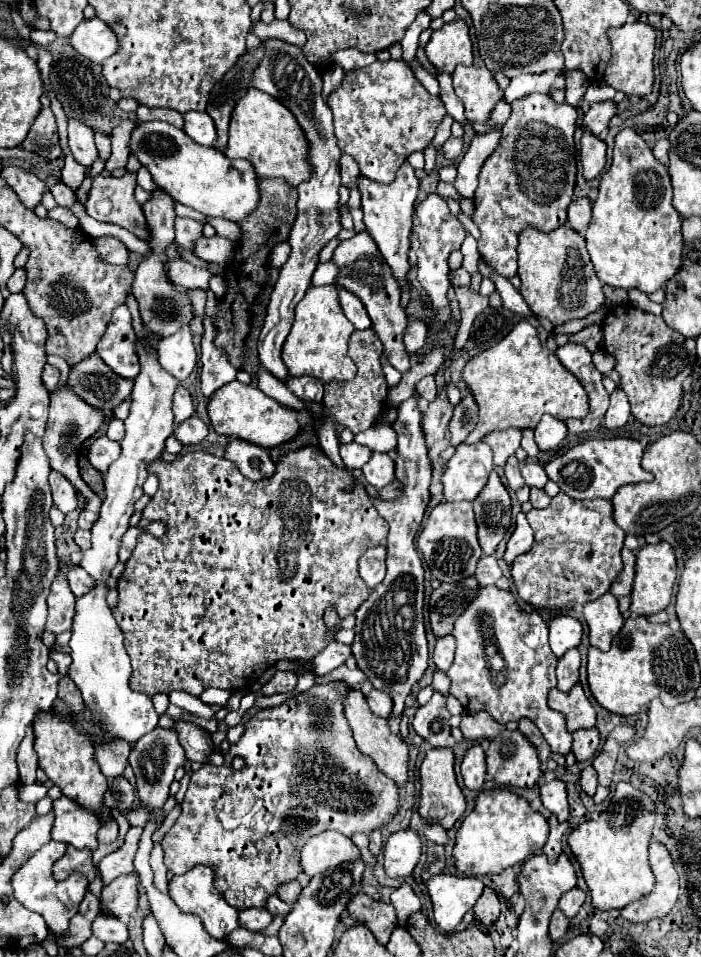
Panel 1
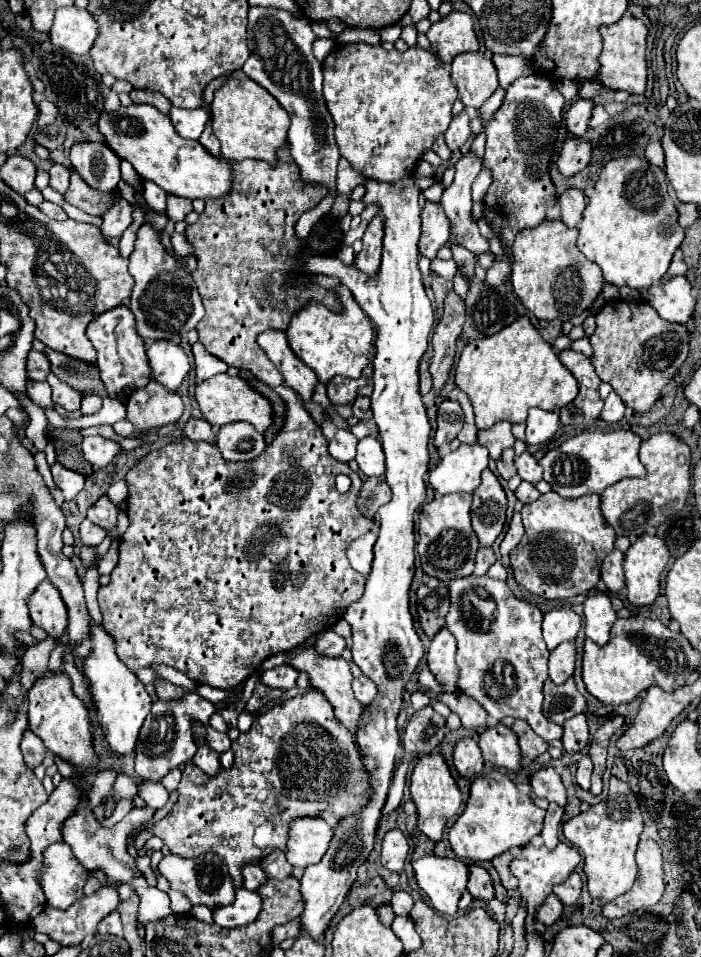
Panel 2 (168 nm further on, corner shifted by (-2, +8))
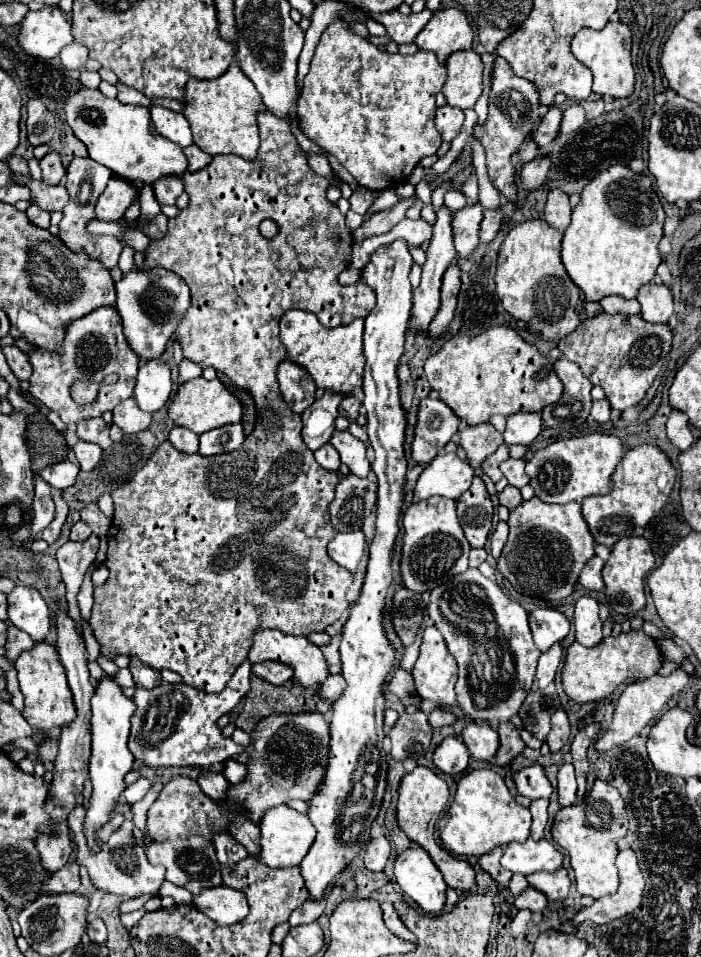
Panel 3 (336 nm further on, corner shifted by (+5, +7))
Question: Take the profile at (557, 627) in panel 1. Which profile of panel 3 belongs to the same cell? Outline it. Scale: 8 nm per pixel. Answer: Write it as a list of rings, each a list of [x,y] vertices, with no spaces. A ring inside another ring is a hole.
[[[536,609],[530,613],[530,631],[536,647],[546,651],[570,633],[570,621],[556,609]]]

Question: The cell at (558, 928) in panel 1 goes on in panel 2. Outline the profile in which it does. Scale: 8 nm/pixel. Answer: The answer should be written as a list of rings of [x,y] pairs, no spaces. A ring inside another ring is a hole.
[[[549,894],[549,896],[545,898],[545,902],[537,908],[535,918],[537,918],[539,922],[543,922],[545,926],[551,926],[551,924],[561,916],[561,912],[563,912],[563,904],[557,900],[555,894]]]

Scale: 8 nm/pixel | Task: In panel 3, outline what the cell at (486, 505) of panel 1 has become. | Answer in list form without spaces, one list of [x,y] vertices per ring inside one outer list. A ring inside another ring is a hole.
[[[474,477],[470,489],[456,501],[456,507],[468,543],[472,547],[484,547],[492,529],[494,509],[486,485],[480,477]]]

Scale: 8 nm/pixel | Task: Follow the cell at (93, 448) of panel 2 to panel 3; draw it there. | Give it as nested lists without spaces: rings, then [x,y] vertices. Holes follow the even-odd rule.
[[[78,441],[72,447],[72,451],[76,453],[76,459],[78,459],[78,465],[82,471],[92,471],[102,459],[102,447],[88,443],[88,441]]]

